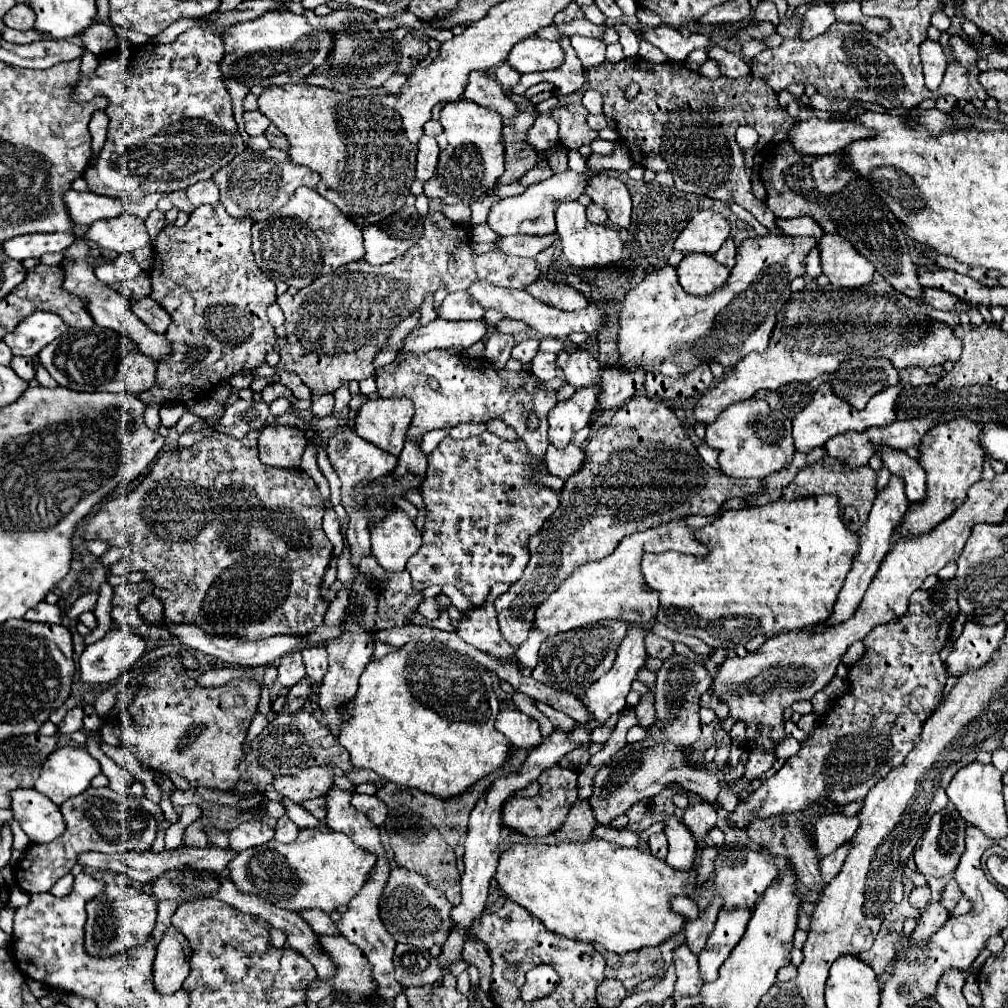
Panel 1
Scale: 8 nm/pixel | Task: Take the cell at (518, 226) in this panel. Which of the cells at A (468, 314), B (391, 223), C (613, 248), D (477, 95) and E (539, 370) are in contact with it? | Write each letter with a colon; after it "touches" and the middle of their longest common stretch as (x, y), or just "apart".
A: apart
B: apart
C: touches (554, 209)
D: apart
E: apart

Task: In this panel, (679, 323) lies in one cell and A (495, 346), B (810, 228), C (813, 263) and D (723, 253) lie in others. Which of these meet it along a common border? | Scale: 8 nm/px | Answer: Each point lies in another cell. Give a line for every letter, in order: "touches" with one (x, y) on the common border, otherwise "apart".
A: apart
B: touches (804, 235)
C: touches (806, 258)
D: touches (734, 256)

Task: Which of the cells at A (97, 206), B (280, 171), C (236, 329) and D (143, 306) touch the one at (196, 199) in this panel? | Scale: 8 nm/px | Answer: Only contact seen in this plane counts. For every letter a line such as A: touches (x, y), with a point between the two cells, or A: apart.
A: apart
B: touches (217, 188)
C: touches (206, 204)
D: apart

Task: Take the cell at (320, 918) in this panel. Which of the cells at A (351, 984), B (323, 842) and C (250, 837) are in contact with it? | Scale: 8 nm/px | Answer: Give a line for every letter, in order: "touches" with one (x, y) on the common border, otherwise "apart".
A: touches (328, 935)
B: touches (315, 908)
C: apart

